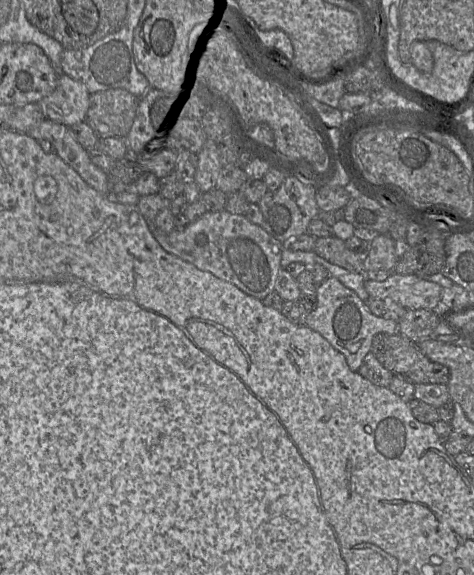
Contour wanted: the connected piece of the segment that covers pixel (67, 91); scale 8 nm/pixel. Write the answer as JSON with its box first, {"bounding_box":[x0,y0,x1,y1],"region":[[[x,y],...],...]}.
{"bounding_box":[38,72,90,127],"region":[[[59,72],[55,90],[38,104],[46,119],[71,127],[85,122],[90,96],[82,82]]]}

